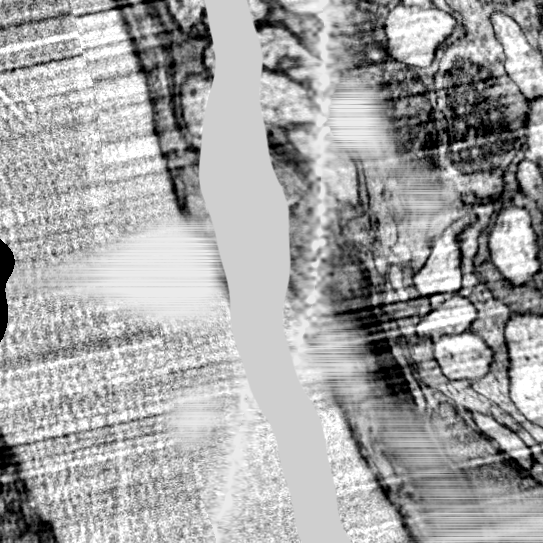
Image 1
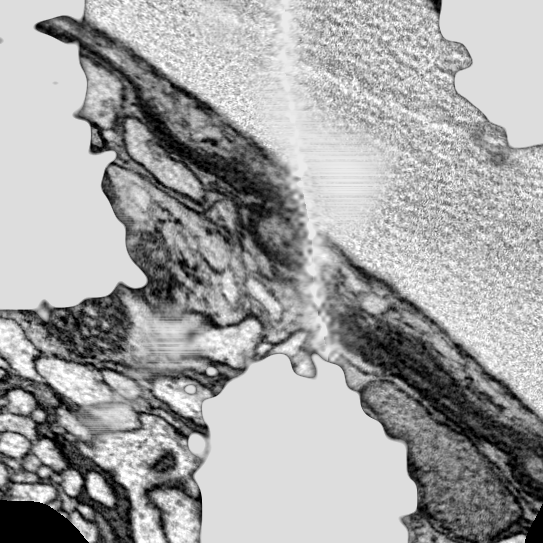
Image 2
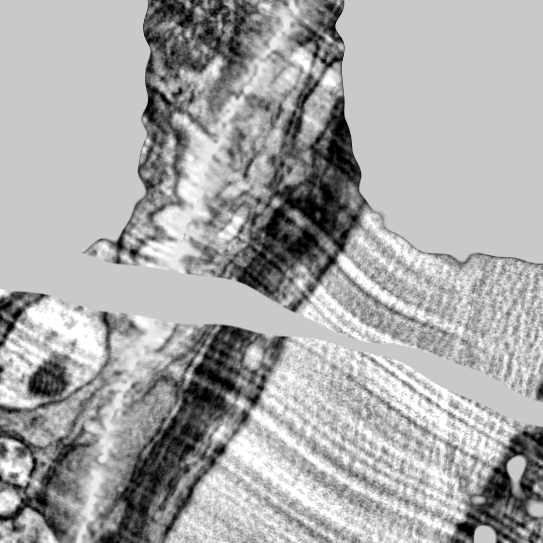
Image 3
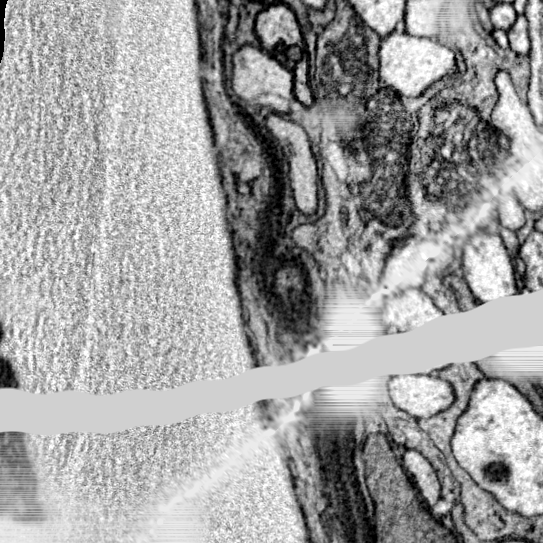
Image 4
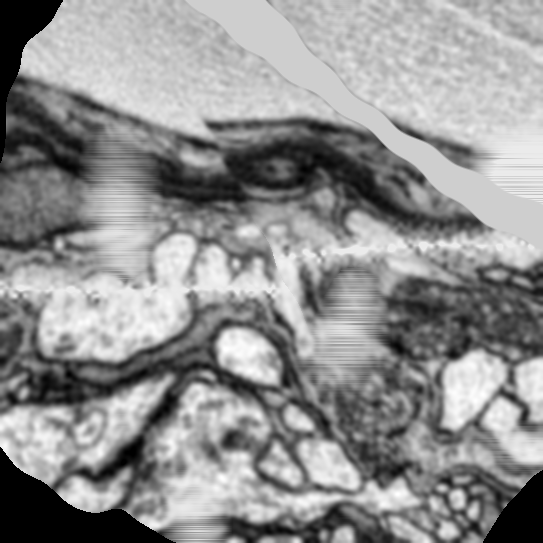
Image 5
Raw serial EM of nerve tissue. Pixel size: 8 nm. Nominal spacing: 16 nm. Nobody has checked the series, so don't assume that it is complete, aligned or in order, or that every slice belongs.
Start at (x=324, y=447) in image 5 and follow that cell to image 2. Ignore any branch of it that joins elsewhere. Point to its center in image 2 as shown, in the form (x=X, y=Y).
(x=79, y=384)

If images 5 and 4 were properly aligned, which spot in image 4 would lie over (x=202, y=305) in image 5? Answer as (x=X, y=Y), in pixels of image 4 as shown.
(x=479, y=376)

